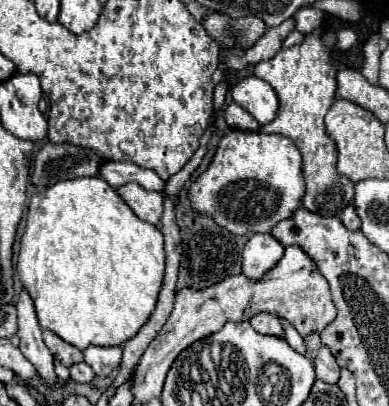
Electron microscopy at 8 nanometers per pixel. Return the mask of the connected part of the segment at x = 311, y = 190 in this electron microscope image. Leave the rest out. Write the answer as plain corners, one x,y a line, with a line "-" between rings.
328,28
304,34
302,44
292,48
282,48
274,58
254,66
254,74
266,80
278,94
280,110
276,120
262,126
262,132
282,134
298,146
304,158
304,180
306,196
302,206
320,216
340,216
342,210
354,200
354,182
336,170
338,148
328,136
324,126
324,116
336,100
336,66
332,62
332,52
336,46
336,32

